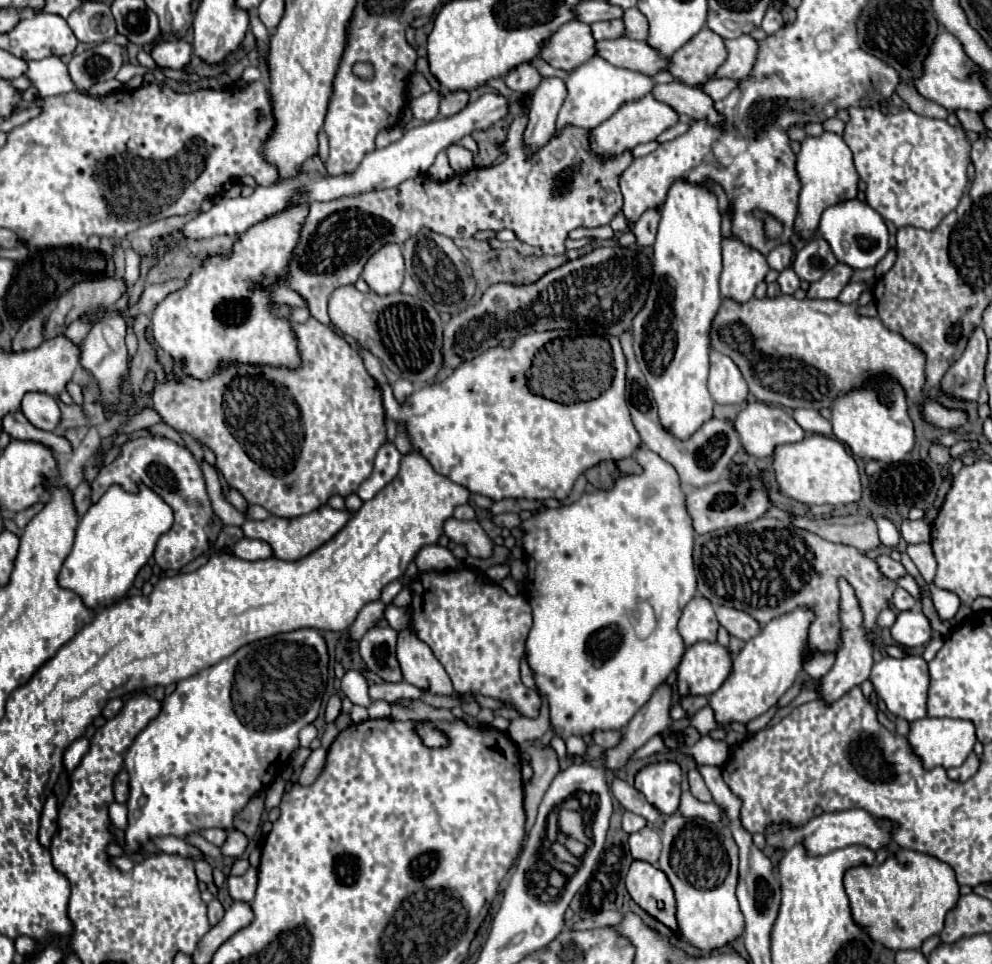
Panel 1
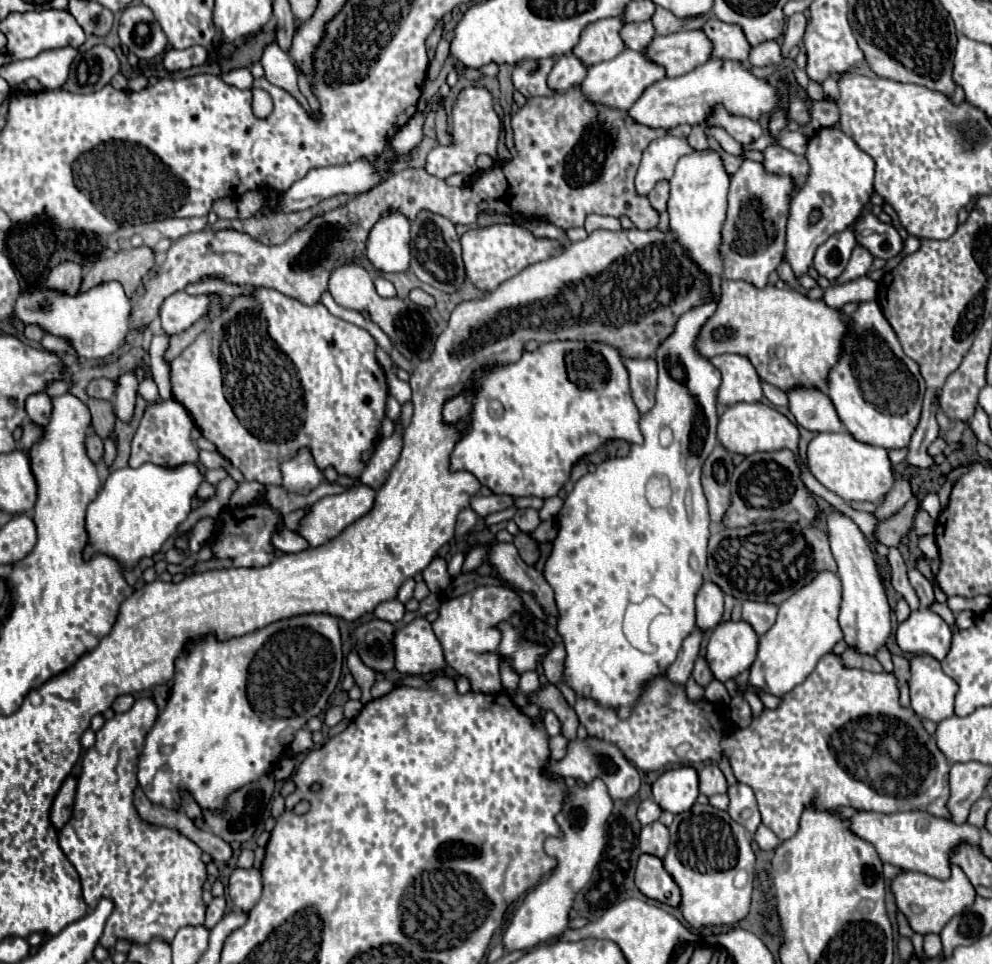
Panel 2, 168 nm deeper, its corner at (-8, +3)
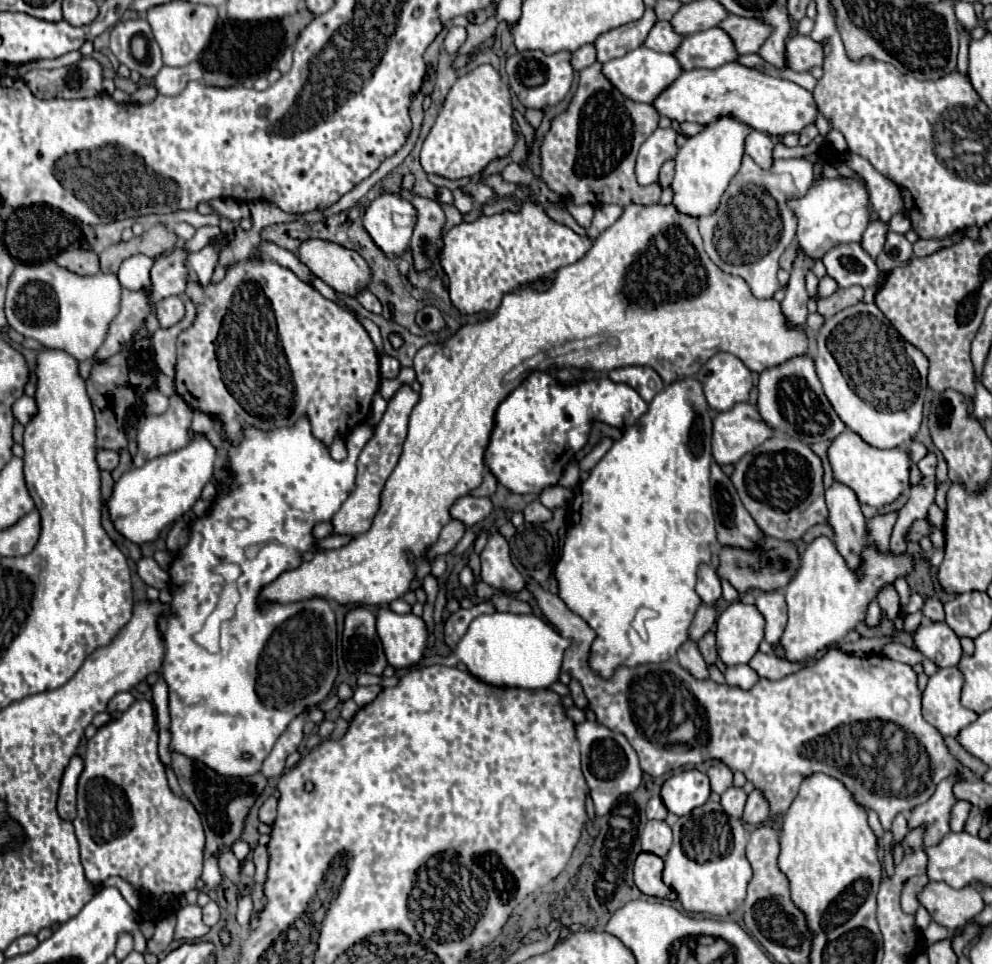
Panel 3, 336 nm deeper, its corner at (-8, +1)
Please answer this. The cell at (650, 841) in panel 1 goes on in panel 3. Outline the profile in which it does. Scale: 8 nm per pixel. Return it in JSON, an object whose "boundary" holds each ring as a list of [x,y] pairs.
{"boundary":[[[649,821],[641,835],[641,847],[645,853],[665,859],[671,847],[671,827],[665,821]]]}

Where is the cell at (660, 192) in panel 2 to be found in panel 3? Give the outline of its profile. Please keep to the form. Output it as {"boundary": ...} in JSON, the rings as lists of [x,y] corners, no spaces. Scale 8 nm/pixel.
{"boundary":[[[667,161],[667,163],[661,167],[661,175],[659,175],[659,185],[661,185],[661,189],[667,189],[667,187],[671,185],[671,181],[673,181],[673,167],[675,167],[673,161]]]}

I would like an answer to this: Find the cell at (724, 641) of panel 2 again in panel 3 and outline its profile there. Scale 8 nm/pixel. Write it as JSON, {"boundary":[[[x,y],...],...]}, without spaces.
{"boundary":[[[731,603],[717,619],[717,653],[727,667],[753,659],[763,641],[763,617],[755,605]]]}

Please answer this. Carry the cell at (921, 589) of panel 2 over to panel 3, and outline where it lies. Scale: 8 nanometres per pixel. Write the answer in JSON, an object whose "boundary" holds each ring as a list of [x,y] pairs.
{"boundary":[[[927,597],[925,605],[923,605],[923,615],[931,621],[943,621],[945,619],[945,613],[943,613],[943,605],[941,601],[937,601],[935,597]]]}

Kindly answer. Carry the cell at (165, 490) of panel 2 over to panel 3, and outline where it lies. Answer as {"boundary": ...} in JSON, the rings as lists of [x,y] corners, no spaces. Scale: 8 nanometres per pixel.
{"boundary":[[[195,435],[185,449],[151,459],[139,469],[133,467],[125,471],[113,485],[111,497],[105,501],[115,529],[135,545],[159,539],[161,531],[183,517],[201,497],[205,483],[211,479],[215,459],[213,445],[205,437]]]}

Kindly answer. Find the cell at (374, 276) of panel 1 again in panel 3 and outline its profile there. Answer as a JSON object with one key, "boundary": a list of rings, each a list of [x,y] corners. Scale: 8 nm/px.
{"boundary":[[[381,195],[365,211],[365,229],[385,257],[401,257],[411,239],[411,227],[399,227],[393,223],[393,215],[415,217],[411,201],[399,195]]]}

